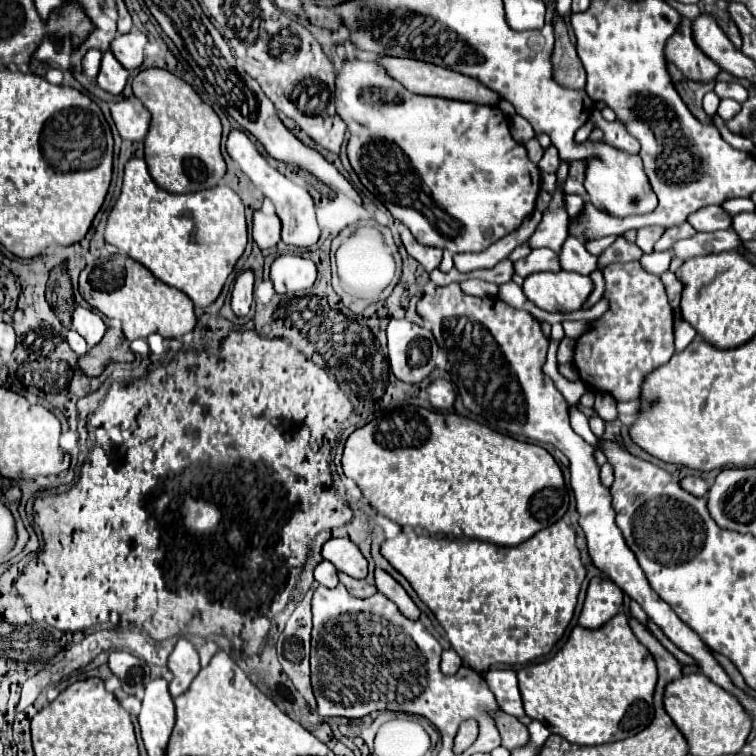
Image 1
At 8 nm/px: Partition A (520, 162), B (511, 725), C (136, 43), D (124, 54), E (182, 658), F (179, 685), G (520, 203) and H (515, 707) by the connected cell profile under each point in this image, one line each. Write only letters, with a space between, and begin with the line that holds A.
A G
B
C D
E F
H

